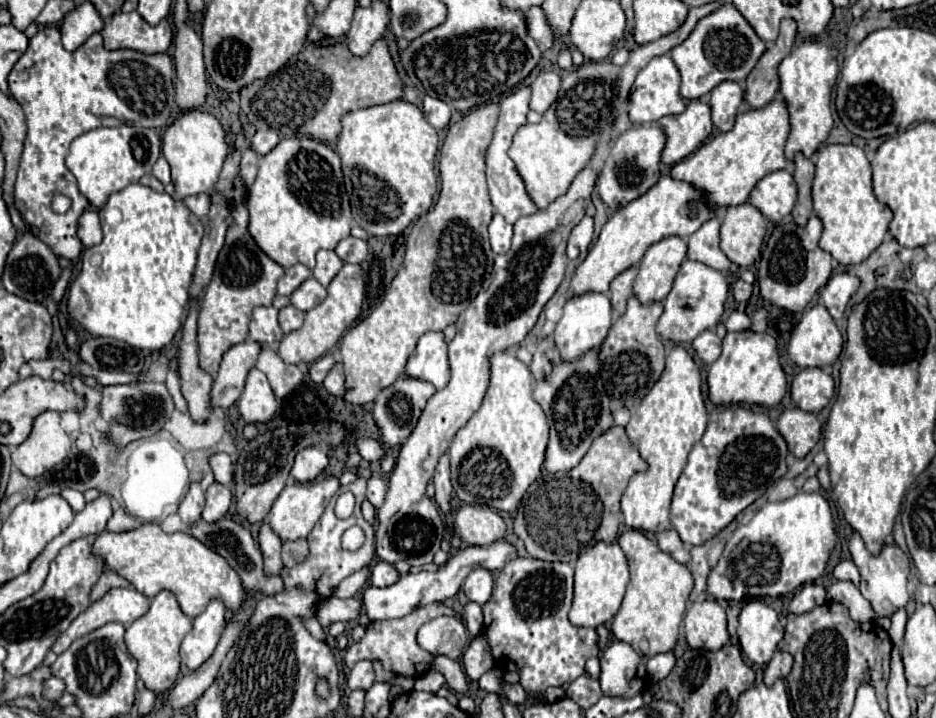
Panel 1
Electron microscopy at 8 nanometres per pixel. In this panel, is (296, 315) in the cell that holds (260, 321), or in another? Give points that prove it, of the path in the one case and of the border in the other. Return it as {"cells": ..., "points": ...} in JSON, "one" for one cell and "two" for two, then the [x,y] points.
{"cells":"two","points":[[279,310],[278,319],[279,324],[281,325],[281,330],[283,330],[284,332],[284,335]]}

